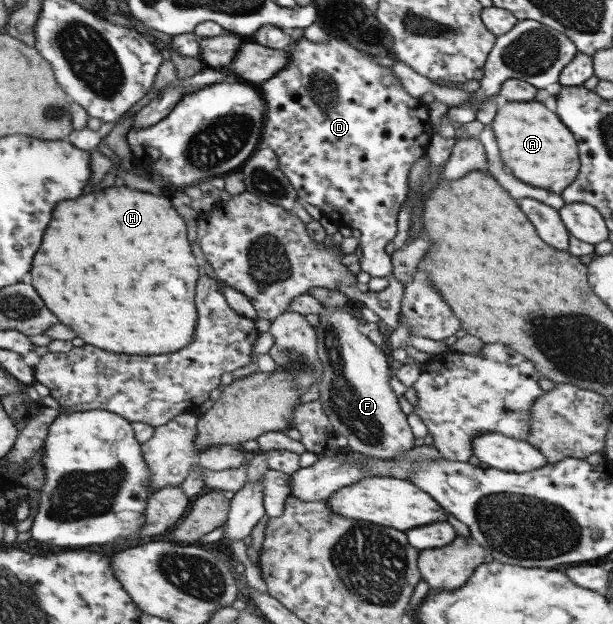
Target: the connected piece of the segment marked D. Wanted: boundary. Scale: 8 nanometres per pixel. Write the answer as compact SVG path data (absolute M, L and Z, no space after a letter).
M304 37L297 39L295 43L290 43L287 48L289 53L289 61L287 65L277 71L273 77L267 81L258 84L258 89L263 98L264 106L264 122L260 133L261 145L266 145L277 157L279 170L288 179L291 187L295 189L296 195L303 201L317 207L319 209L324 224L331 228L348 227L360 231L361 239L361 259L359 267L361 272L367 273L370 277L388 277L392 273L392 264L390 263L390 255L388 255L383 247L389 243L395 235L395 220L399 206L406 199L408 192L408 173L413 167L413 163L426 154L427 143L433 133L427 114L427 105L422 103L419 98L409 97L405 93L405 89L399 85L398 79L392 74L389 67L381 67L377 65L375 57L363 55L361 51L353 49L347 41L343 39L329 38L325 43L311 43Z

